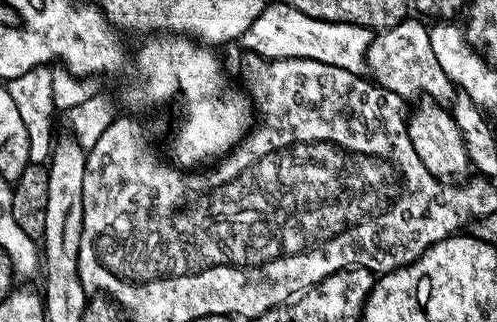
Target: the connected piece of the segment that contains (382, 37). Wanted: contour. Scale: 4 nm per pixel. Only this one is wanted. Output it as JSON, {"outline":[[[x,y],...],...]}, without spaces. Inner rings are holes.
{"outline":[[[408,16],[396,27],[377,33],[374,45],[366,55],[367,71],[377,86],[391,91],[399,99],[416,98],[426,94],[425,97],[433,103],[451,105],[458,95],[458,90],[447,78],[436,54],[433,53],[429,27],[421,19],[418,21],[413,18]]]}

